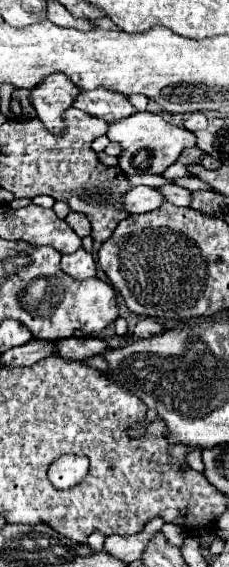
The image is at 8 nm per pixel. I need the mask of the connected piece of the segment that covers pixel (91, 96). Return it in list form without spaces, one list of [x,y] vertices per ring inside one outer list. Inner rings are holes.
[[[93,89],[93,91],[83,91],[81,97],[77,97],[77,101],[73,101],[73,107],[105,119],[107,123],[115,123],[119,119],[125,119],[133,113],[137,113],[137,109],[133,109],[133,105],[129,103],[129,99],[121,93],[109,93],[105,89]]]

